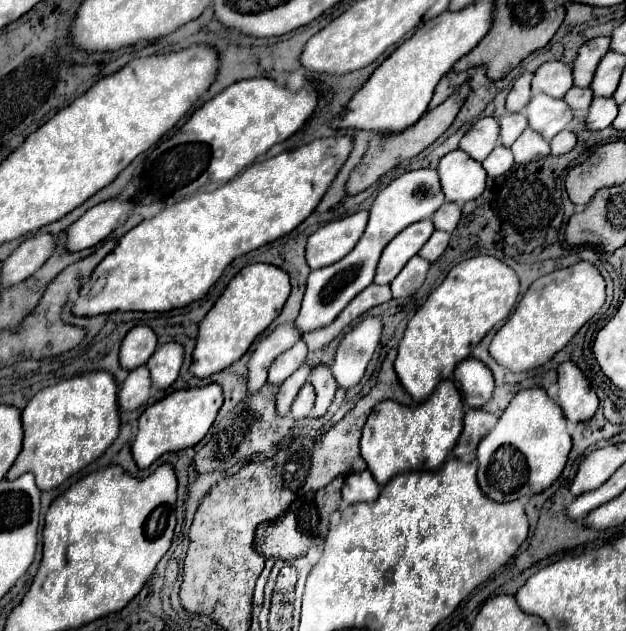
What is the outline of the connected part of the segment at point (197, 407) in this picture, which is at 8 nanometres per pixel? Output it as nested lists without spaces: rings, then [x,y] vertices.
[[[209,384],[191,390],[177,390],[165,396],[163,400],[151,404],[139,416],[139,432],[131,444],[131,454],[135,464],[139,468],[149,468],[157,458],[161,458],[167,452],[179,452],[195,446],[211,428],[221,404],[223,404],[223,396],[219,384]]]

